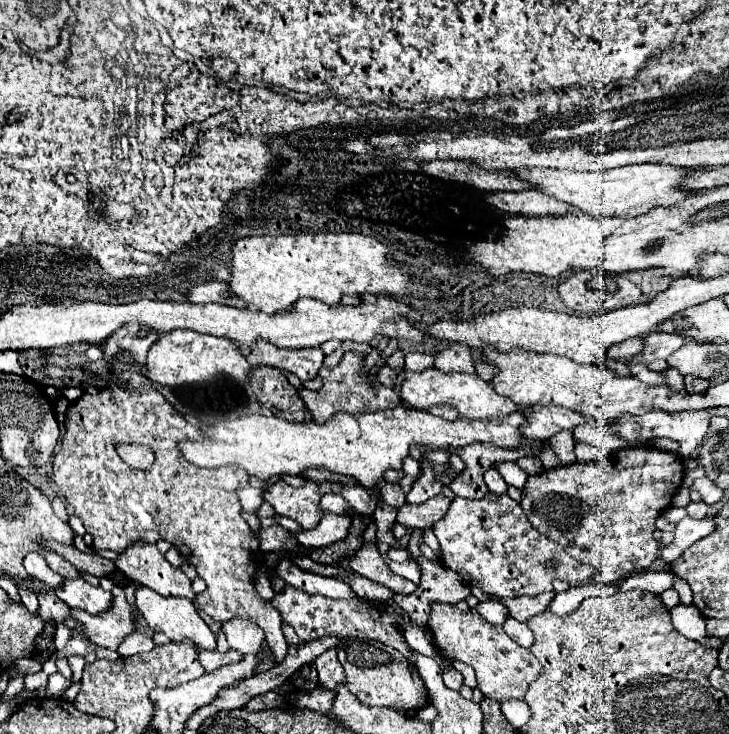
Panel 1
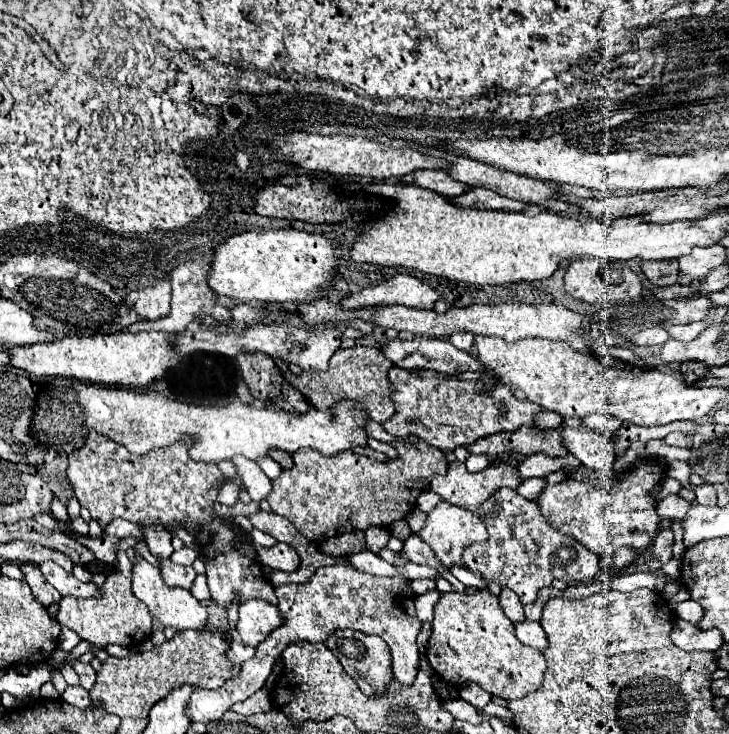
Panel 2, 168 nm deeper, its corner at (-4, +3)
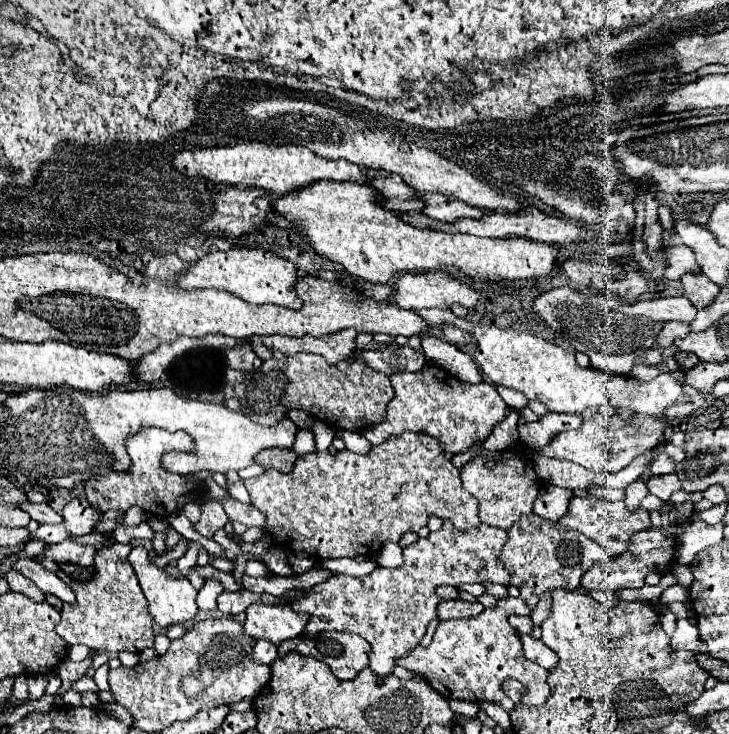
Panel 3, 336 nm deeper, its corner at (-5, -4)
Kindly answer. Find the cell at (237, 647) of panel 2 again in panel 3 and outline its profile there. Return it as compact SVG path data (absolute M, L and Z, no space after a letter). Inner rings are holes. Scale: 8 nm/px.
M256 641L252 645L252 659L254 663L264 663L270 665L278 657L278 647L268 643L268 641Z

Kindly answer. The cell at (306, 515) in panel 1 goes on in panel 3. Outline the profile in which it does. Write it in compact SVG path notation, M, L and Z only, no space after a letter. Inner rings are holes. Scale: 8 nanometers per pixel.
M314 421L312 431L316 437L316 451L300 455L294 463L294 469L284 475L276 469L266 469L256 479L246 479L244 485L252 497L252 505L258 507L268 523L266 529L274 535L276 543L286 545L294 551L312 555L314 559L332 559L332 557L374 557L384 543L398 541L406 531L418 531L426 525L428 515L440 519L450 519L456 529L464 531L476 527L478 521L478 503L472 495L462 489L460 471L444 457L444 451L436 439L424 433L410 433L390 437L382 445L370 449L370 455L358 455L348 449L330 455L328 447L332 443L332 429Z

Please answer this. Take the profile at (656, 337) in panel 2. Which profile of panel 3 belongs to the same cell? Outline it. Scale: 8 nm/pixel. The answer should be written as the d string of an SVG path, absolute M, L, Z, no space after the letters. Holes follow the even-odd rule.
M674 321L666 323L666 325L664 325L664 329L660 331L660 335L656 337L658 347L662 347L662 349L670 347L670 345L672 345L676 339L686 337L686 335L690 333L688 329L690 329L690 327L688 327L688 325L682 325L682 323L674 323Z

